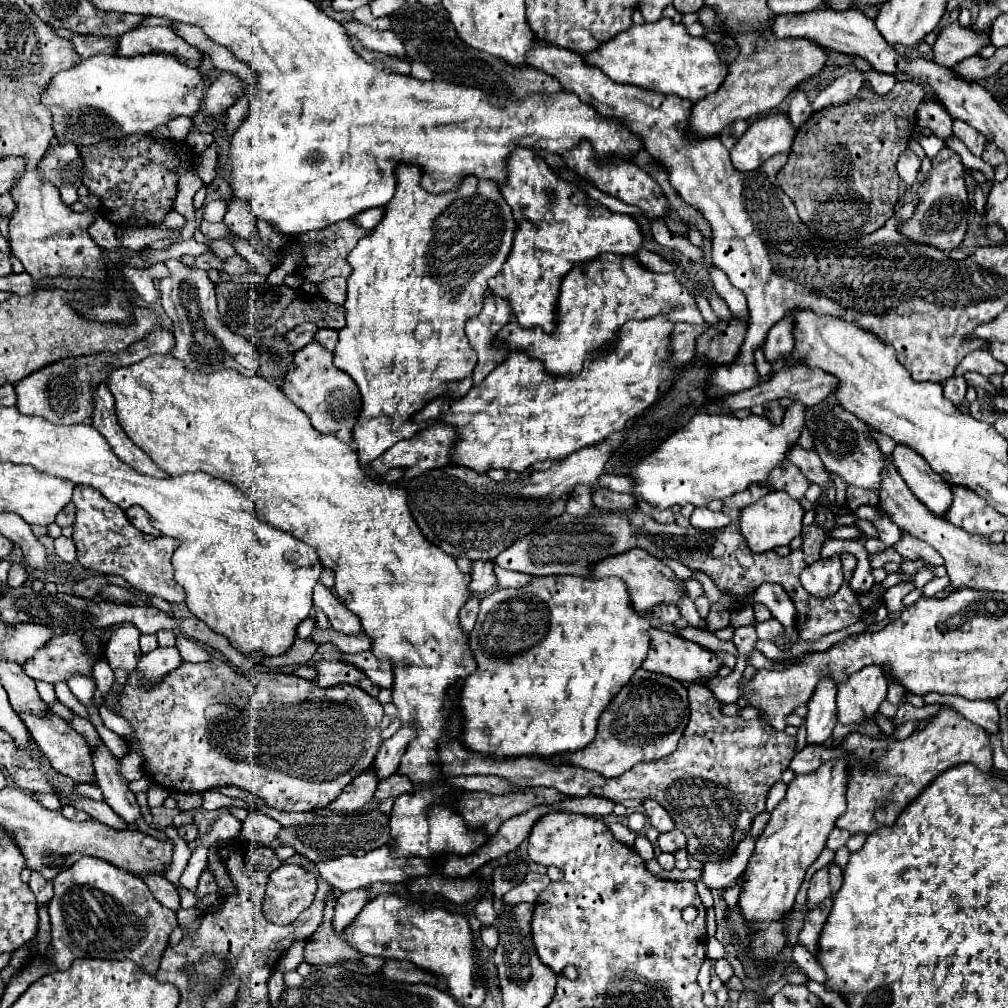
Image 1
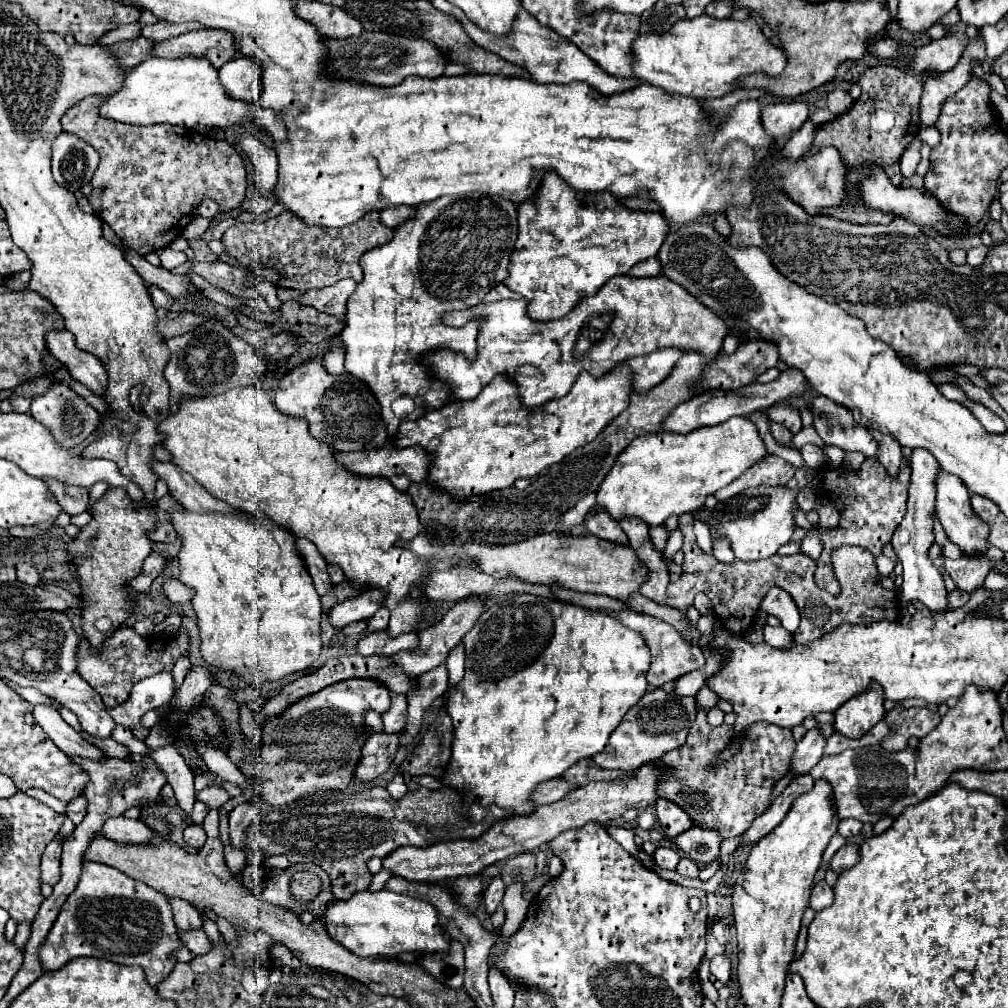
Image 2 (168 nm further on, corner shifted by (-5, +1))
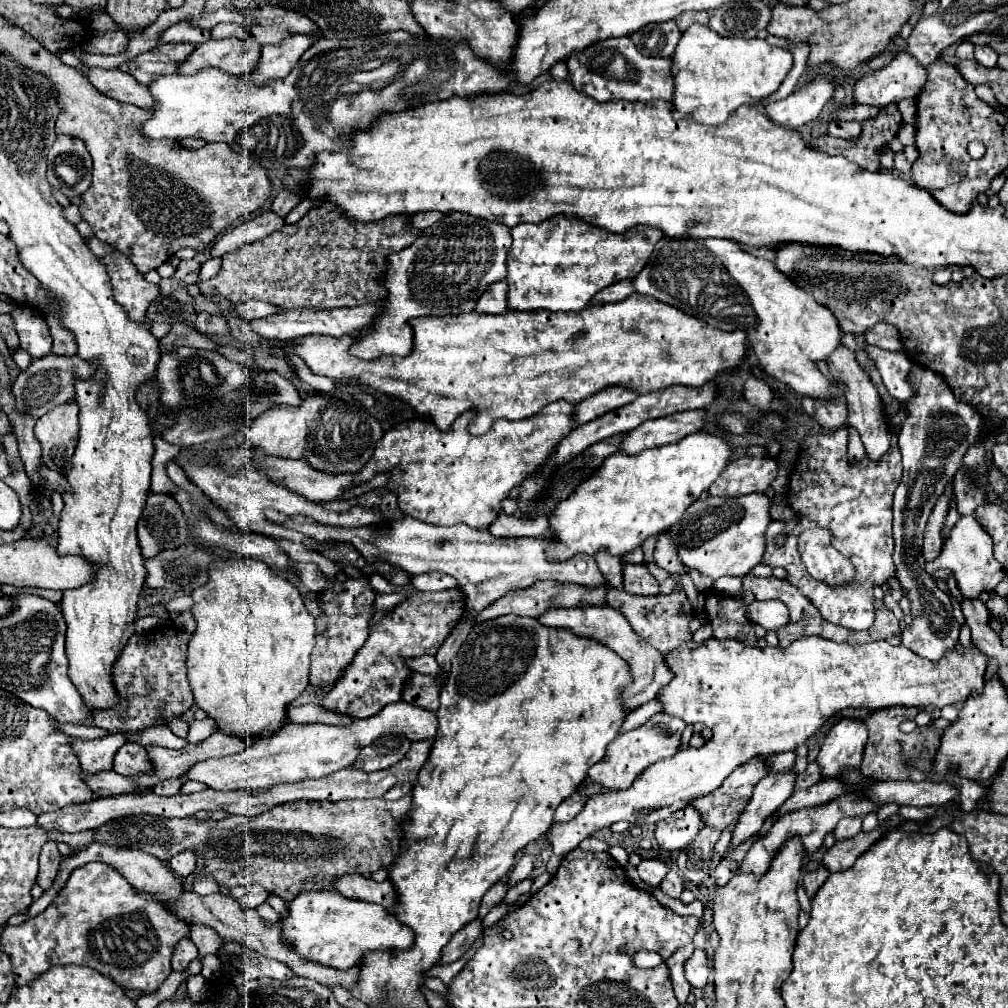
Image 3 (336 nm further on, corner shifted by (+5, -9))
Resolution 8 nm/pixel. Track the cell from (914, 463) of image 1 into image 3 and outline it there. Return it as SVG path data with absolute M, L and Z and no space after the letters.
M968 515L962 517L950 531L950 537L944 543L942 553L938 555L938 559L934 559L932 563L926 563L926 571L934 573L936 569L952 569L958 589L962 593L962 597L968 599L978 599L982 593L994 593L994 589L998 587L998 583L1004 579L1004 567L994 559L992 553L992 539L990 535L984 531L984 527L978 523L976 515Z

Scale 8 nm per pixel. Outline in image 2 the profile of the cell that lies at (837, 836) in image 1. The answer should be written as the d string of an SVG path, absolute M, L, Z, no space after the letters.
M842 819L840 825L838 825L838 833L844 837L844 839L852 839L860 833L862 829L862 821L856 821L856 819Z

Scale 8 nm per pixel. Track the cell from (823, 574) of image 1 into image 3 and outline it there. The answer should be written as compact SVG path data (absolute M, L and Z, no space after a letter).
M836 429L810 435L800 441L798 463L790 477L788 507L798 517L798 527L824 527L832 533L832 545L856 567L850 585L830 587L816 583L806 571L798 547L796 533L788 535L782 549L774 547L776 535L782 533L784 521L772 521L766 529L766 551L762 563L768 567L784 567L786 581L800 589L822 613L828 623L842 625L852 631L868 629L874 623L874 587L888 583L896 567L892 563L892 495L902 479L900 449L890 449L878 461L864 455L860 461L848 461L848 431Z

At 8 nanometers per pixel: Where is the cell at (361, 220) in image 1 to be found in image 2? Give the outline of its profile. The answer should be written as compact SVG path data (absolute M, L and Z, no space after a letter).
M394 205L390 209L380 209L380 223L386 227L396 227L398 223L406 221L408 217L414 215L414 209L408 205Z

